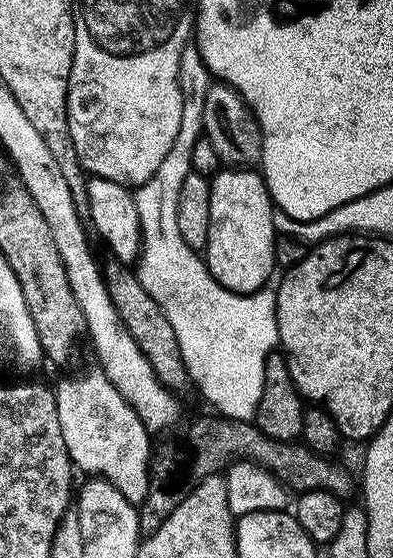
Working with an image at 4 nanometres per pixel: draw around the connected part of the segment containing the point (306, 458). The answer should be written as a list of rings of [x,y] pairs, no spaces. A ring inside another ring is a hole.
[[[220,414],[212,415],[205,416],[202,420],[191,421],[178,436],[173,436],[170,440],[163,441],[158,448],[156,445],[152,449],[149,461],[149,489],[145,503],[139,508],[142,533],[148,534],[159,530],[159,526],[163,526],[167,514],[171,514],[171,510],[175,510],[175,506],[179,506],[179,502],[183,502],[183,498],[187,494],[191,494],[191,490],[197,485],[198,480],[224,473],[236,461],[253,461],[259,467],[268,469],[287,489],[297,494],[310,492],[316,488],[342,498],[348,498],[352,494],[353,476],[343,465],[336,464],[336,459],[319,456],[301,442],[272,440],[267,434],[258,430],[256,423],[248,420],[231,420]]]

